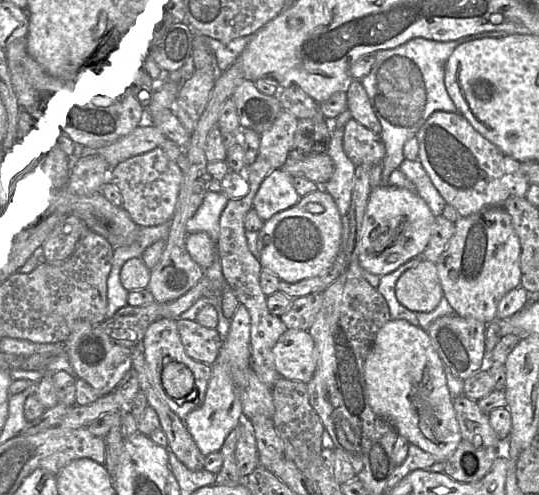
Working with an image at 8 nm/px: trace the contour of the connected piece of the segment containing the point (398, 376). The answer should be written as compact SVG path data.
M390 319L377 332L364 363L369 404L387 420L399 436L445 462L462 440L453 399L445 375L445 365L432 341L419 326Z

